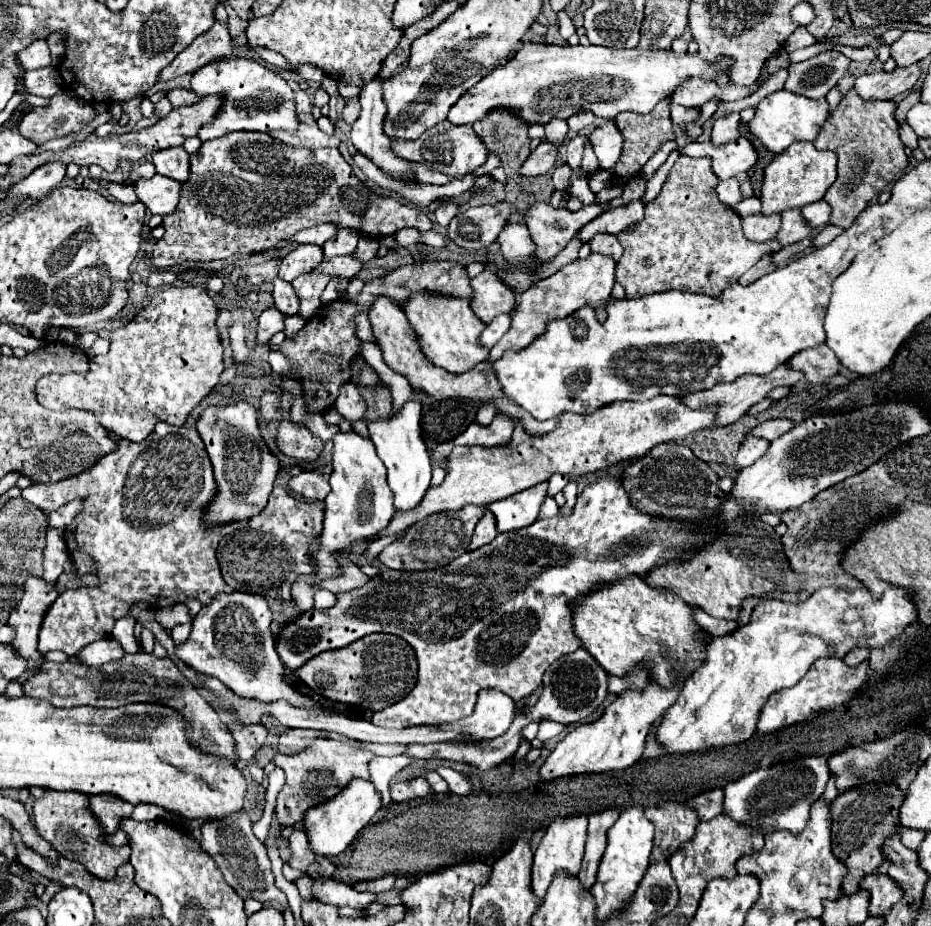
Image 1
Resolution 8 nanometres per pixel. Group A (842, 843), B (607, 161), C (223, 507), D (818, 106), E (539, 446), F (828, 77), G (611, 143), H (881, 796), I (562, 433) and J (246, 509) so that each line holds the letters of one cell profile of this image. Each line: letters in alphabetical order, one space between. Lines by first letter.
A H
B G
C J
D
E I
F

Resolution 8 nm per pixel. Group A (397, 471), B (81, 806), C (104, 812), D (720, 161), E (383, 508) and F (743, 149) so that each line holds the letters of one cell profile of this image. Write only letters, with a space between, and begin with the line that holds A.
A
B
C
D F
E

